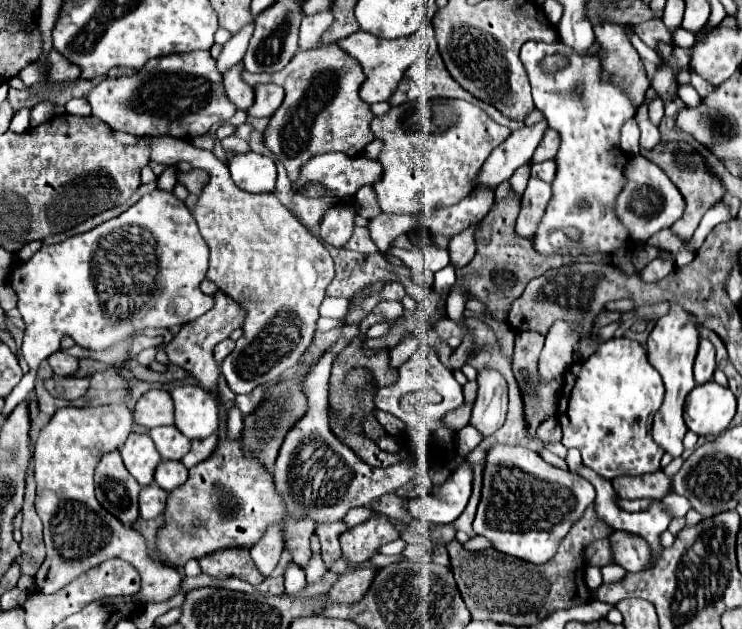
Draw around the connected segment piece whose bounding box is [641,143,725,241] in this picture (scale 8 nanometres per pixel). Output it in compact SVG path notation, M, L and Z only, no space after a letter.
M665 143L665 145L657 145L651 151L641 151L643 157L647 157L649 161L653 161L657 167L661 167L661 171L673 181L673 185L681 191L683 199L685 199L685 213L683 217L671 227L671 231L683 239L689 241L693 237L693 231L697 229L701 217L705 215L705 211L709 207L713 207L713 203L719 203L725 195L725 189L721 185L719 179L713 179L713 175L709 175L709 171L705 169L705 163L701 159L701 155L697 155L693 151L691 145L687 143Z

